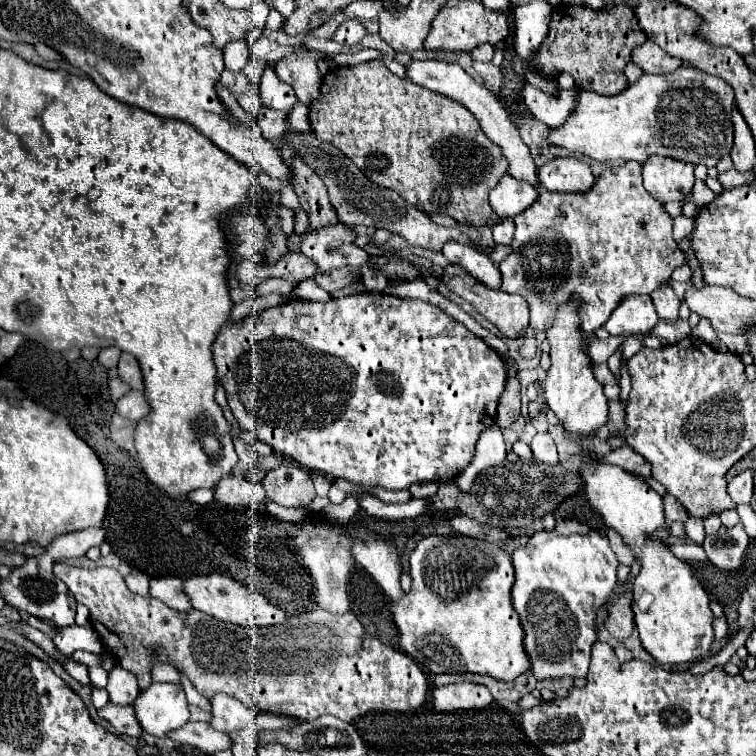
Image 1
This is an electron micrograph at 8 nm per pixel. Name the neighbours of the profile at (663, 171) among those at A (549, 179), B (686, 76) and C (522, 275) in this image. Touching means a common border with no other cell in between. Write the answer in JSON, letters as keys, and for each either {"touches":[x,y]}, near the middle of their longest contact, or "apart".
{"A":"apart","B":{"touches":[671,157]},"C":{"touches":[646,188]}}

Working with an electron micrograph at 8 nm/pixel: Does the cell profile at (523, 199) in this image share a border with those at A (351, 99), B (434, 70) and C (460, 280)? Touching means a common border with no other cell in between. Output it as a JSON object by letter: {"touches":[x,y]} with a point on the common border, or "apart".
{"A":{"touches":[489,194]},"B":{"touches":[522,179]},"C":"apart"}

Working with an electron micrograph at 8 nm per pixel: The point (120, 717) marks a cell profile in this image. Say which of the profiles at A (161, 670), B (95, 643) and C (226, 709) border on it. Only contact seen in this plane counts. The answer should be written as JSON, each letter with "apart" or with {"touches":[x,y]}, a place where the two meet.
{"A":"apart","B":"apart","C":"apart"}

